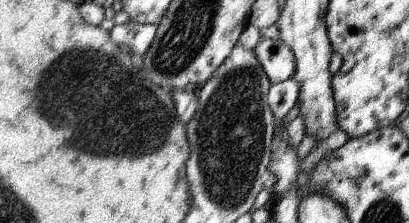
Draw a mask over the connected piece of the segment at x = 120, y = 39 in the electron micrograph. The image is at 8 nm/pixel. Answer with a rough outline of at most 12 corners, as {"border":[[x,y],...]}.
{"border":[[130,20],[110,35],[118,46],[143,57],[154,41],[156,24]]}

